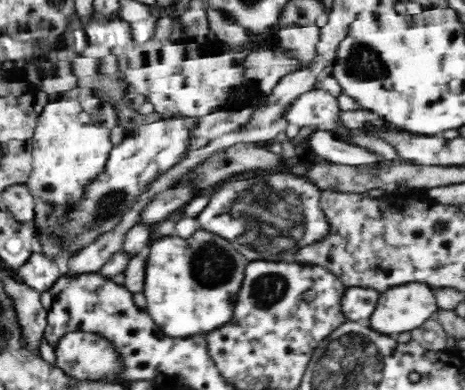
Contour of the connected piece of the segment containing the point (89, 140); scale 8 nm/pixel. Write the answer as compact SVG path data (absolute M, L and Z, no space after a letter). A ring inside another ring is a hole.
M80 86L48 102L38 115L33 132L33 166L25 185L34 199L32 223L36 234L52 235L52 241L62 249L62 256L57 257L62 265L77 253L68 249L65 224L73 206L86 194L86 188L103 173L113 147L110 131L116 125L117 113L113 103L98 98L92 89Z

